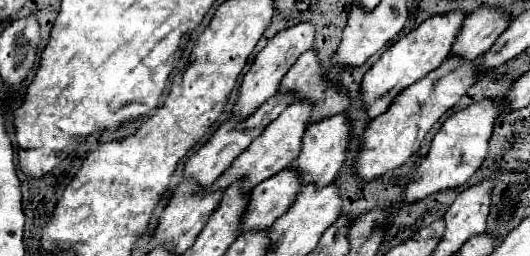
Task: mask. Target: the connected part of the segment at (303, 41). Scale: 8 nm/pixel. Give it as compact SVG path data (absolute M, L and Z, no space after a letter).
M300 22L296 26L290 26L282 32L278 32L274 38L270 38L268 44L254 58L250 70L246 72L246 76L242 80L242 86L240 86L236 108L232 110L232 114L238 116L238 118L244 118L244 116L252 114L270 96L274 96L280 88L280 80L286 76L286 70L290 70L290 66L294 66L294 62L298 60L300 54L304 54L306 50L312 48L314 34L316 34L316 28L314 28L312 22Z

